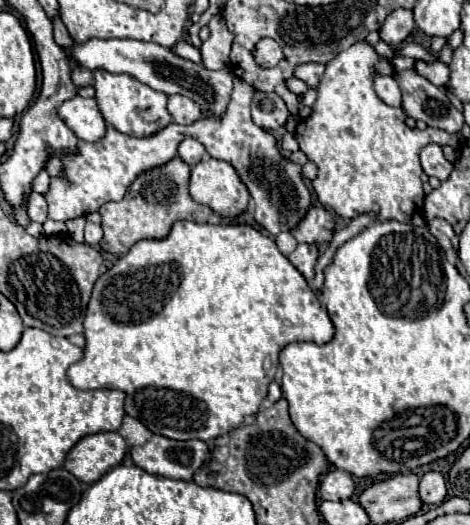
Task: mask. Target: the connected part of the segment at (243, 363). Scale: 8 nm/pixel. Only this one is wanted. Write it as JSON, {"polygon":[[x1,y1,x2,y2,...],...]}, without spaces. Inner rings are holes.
{"polygon":[[176,221,164,239,138,241,122,259,118,259,118,263,112,269,108,269,104,275,98,277,84,319,84,335,86,335,84,357,68,369,68,381,76,389,122,389,126,393,126,413,142,421,152,433,178,441,186,441,186,439,210,441,236,429,244,421,244,417,258,413,268,393,268,385,276,375,278,353,286,345,296,341,324,345,334,337,334,325,326,309,320,305,316,293,302,277,302,273,298,273,298,269,290,265,290,261,278,251,276,243,270,237,262,235,262,231,254,229,248,223,200,225,194,221]]}

